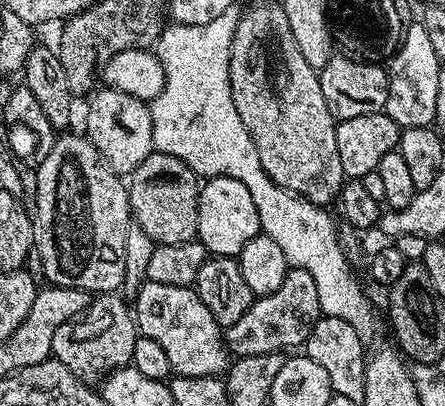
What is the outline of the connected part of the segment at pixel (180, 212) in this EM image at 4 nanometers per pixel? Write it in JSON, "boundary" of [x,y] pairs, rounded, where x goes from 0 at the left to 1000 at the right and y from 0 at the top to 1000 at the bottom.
{"boundary":[[[346,374],[299,426],[288,429],[290,520],[297,542],[339,579],[344,601],[420,599],[443,581],[447,438],[393,382]]]}

